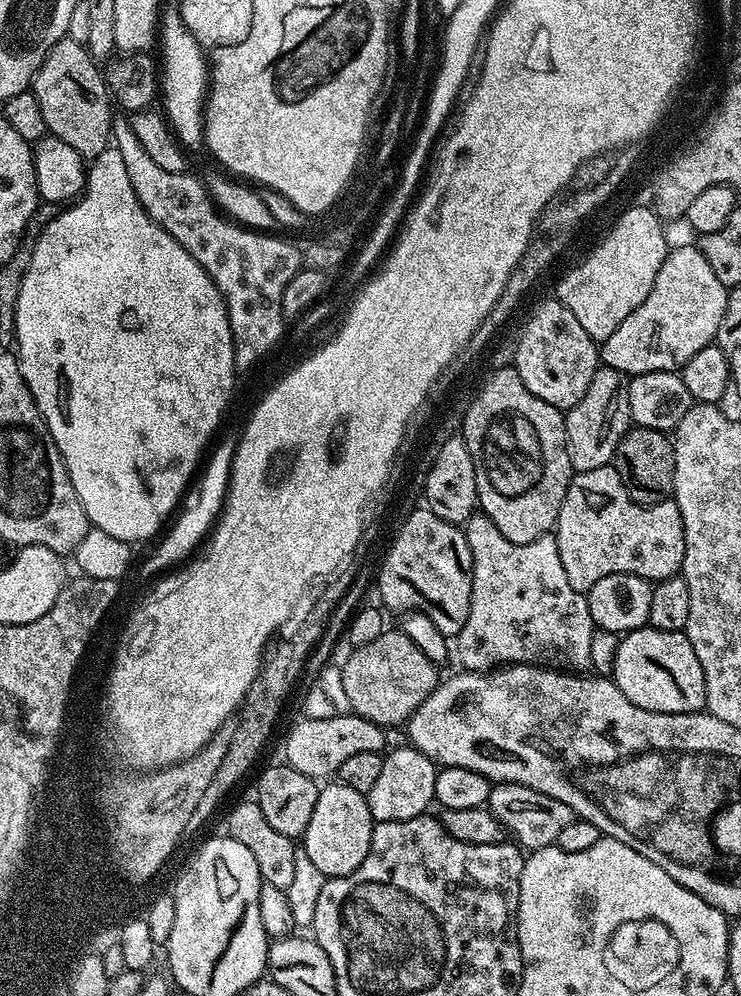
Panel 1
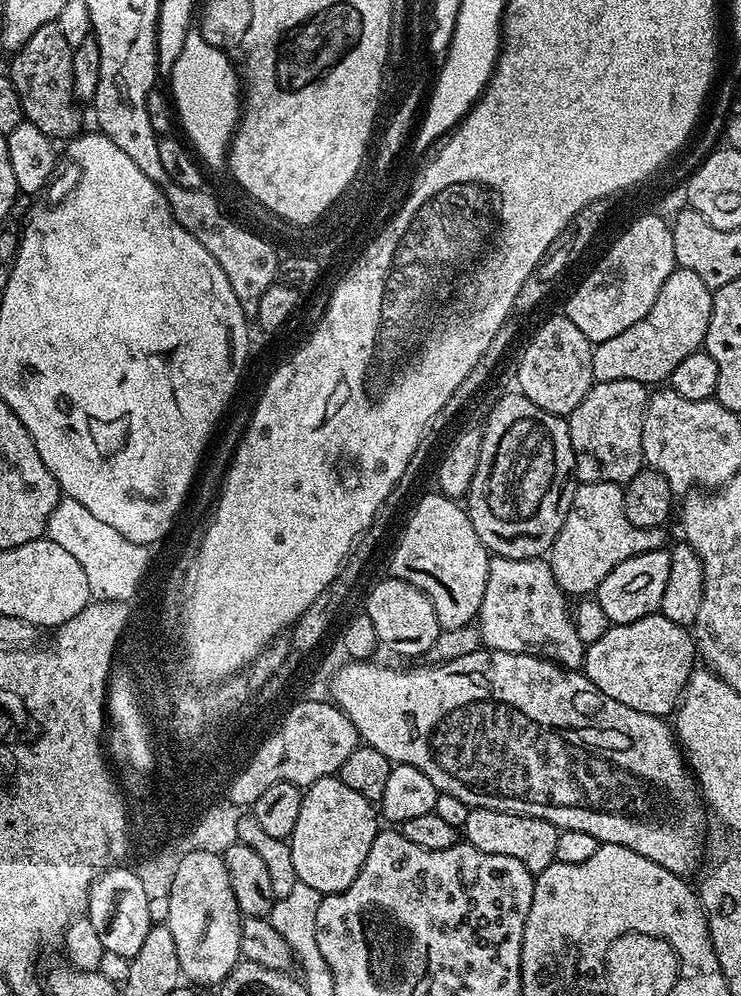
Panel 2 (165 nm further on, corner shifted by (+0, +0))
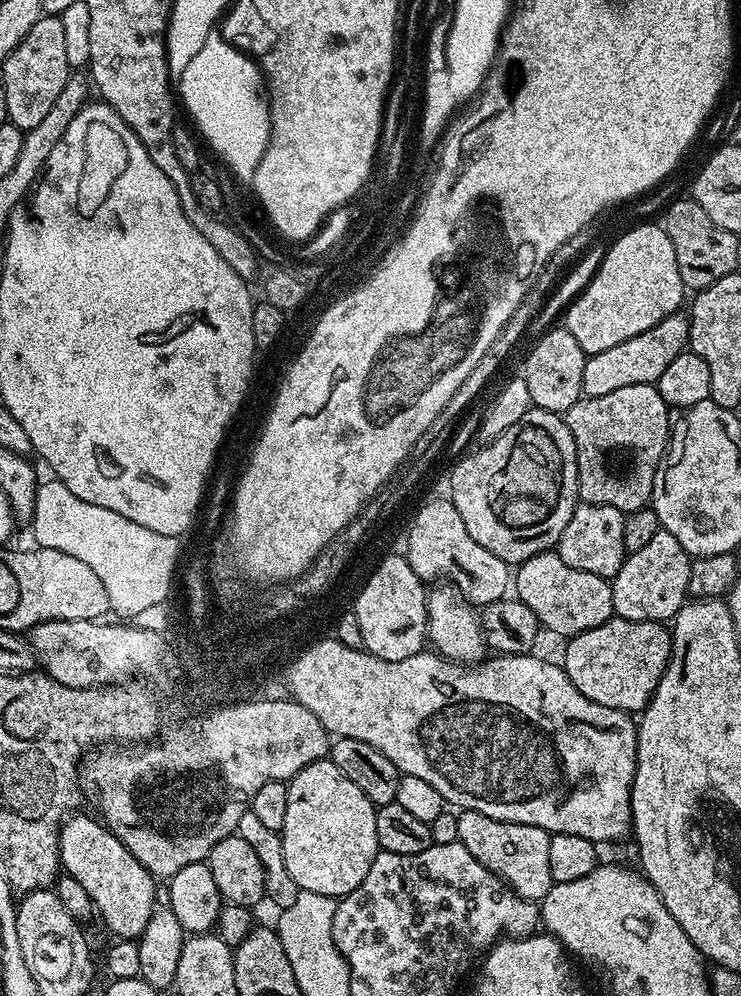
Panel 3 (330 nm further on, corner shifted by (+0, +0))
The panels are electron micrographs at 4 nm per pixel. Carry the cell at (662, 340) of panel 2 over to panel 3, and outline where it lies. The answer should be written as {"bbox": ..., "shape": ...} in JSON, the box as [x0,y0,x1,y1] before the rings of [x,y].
{"bbox":[582,314,688,396],"shape":[[[684,314],[667,316],[658,322],[658,326],[650,326],[642,334],[634,338],[626,338],[626,342],[618,342],[618,346],[610,346],[610,350],[602,350],[598,354],[588,356],[582,370],[582,390],[584,396],[601,396],[611,394],[622,386],[642,386],[655,384],[666,371],[666,366],[678,358],[688,348],[688,317]]]}

